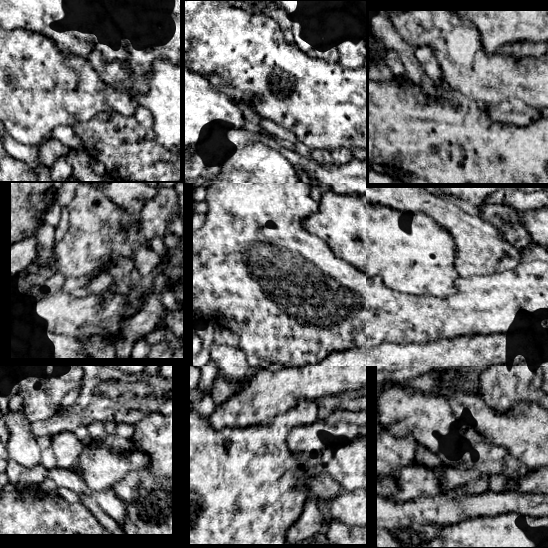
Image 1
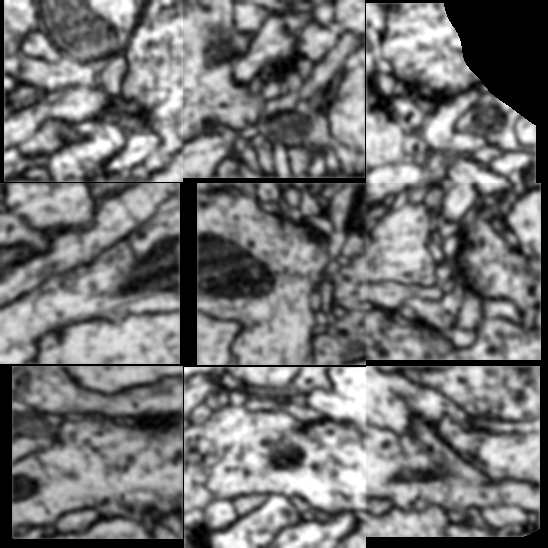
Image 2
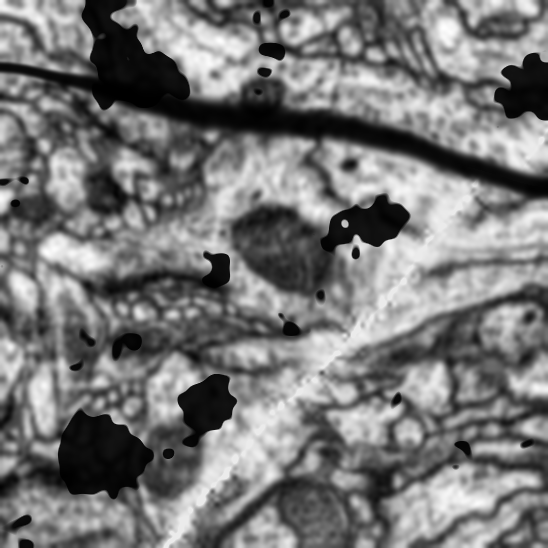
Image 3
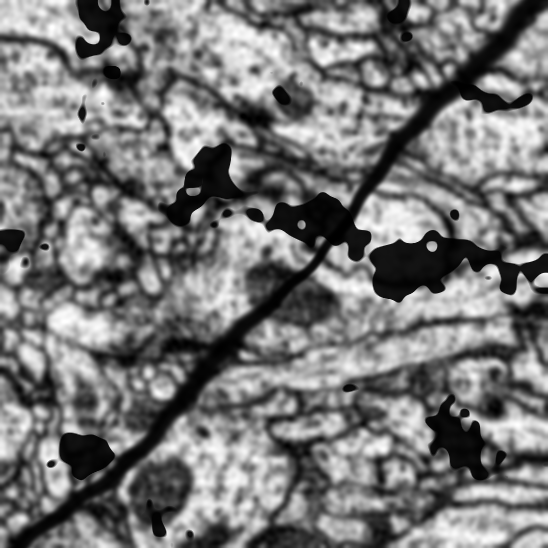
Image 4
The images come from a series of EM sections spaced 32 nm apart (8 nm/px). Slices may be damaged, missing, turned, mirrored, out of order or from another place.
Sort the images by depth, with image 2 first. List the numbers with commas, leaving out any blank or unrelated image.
2, 1, 4, 3

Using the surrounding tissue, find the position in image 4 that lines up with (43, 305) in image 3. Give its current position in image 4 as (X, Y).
(51, 375)

